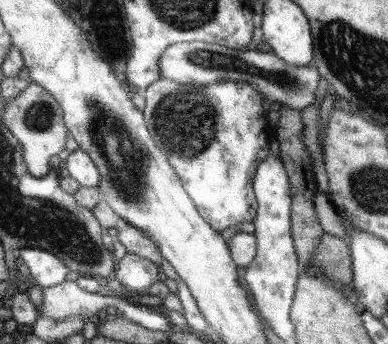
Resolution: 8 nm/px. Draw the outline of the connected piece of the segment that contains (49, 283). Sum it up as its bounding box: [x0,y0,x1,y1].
[19,247,70,289]

